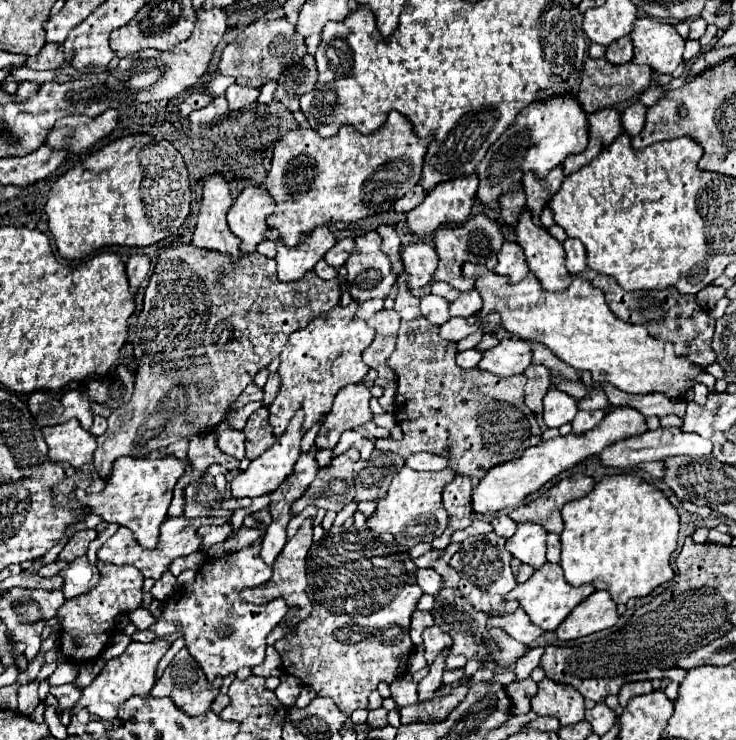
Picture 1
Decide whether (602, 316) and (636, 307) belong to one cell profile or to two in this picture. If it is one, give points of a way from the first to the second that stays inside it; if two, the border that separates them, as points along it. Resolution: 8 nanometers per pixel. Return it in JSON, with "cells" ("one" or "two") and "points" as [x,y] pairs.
{"cells":"two","points":[[590,279],[592,284],[603,292],[606,304],[608,304],[610,310],[620,320],[643,326],[652,338],[659,340]]}

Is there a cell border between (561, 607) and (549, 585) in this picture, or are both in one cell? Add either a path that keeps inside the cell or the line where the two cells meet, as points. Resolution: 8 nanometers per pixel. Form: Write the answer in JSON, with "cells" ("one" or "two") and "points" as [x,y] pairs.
{"cells":"one","points":[[557,596]]}

